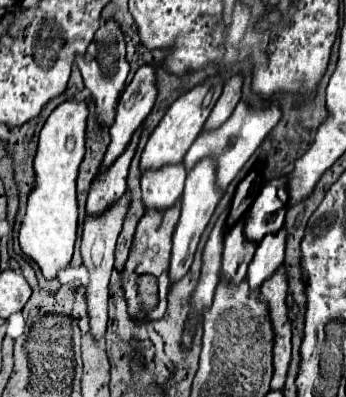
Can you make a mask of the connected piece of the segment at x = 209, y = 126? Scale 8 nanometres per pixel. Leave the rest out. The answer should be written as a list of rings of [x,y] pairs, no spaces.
[[[234,76],[230,82],[226,82],[214,110],[210,112],[210,116],[204,124],[204,130],[216,130],[230,118],[236,104],[240,102],[240,88],[242,88],[242,76]]]

